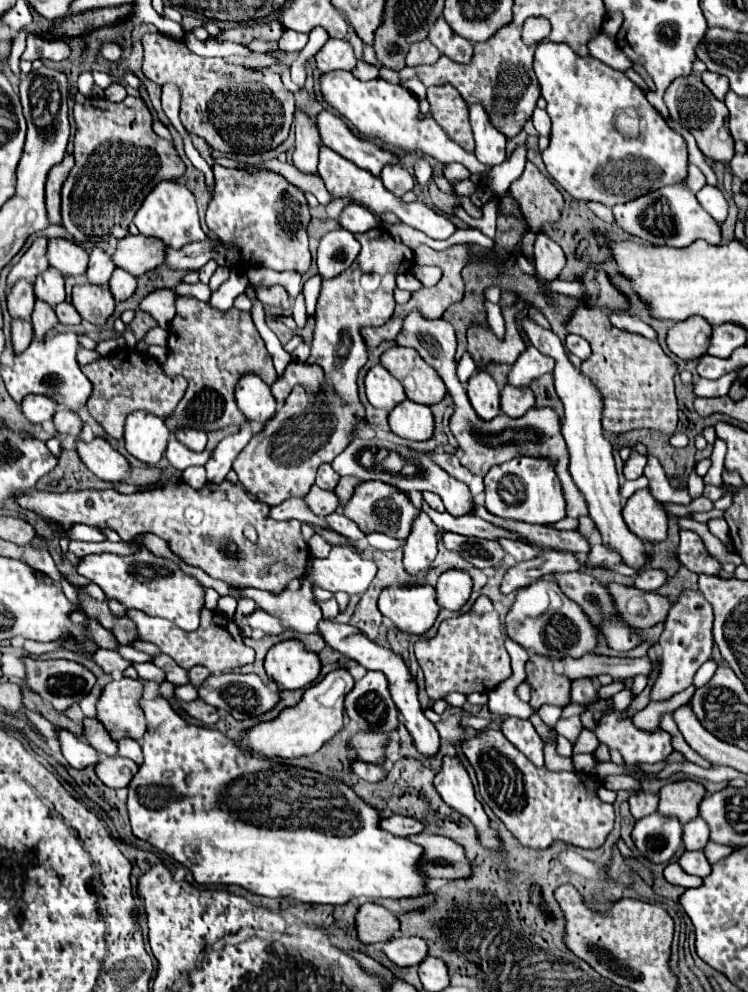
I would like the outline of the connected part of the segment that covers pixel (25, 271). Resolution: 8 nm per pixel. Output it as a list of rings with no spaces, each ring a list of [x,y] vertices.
[[[46,237],[34,239],[32,247],[30,247],[30,249],[22,255],[22,259],[12,267],[12,271],[10,271],[10,275],[8,275],[8,287],[12,287],[18,279],[30,279],[30,283],[34,283],[36,275],[40,275],[42,271],[48,269],[46,247],[48,247],[48,239],[46,239]]]

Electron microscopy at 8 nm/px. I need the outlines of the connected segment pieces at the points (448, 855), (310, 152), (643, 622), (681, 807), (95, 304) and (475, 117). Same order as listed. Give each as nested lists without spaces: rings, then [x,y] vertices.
[[[412,835],[412,843],[424,847],[424,861],[422,871],[428,877],[442,877],[442,879],[468,879],[472,877],[470,859],[464,853],[464,847],[456,841],[440,835]]]
[[[296,109],[296,151],[294,151],[294,167],[302,173],[316,173],[318,153],[322,147],[318,125],[308,117],[306,111]]]
[[[608,583],[608,589],[614,595],[622,619],[638,629],[650,629],[664,623],[672,607],[672,601],[660,593],[644,593],[636,587],[624,587],[618,583]]]
[[[692,779],[674,781],[660,789],[658,811],[662,815],[674,815],[682,823],[688,823],[690,819],[698,817],[698,805],[704,797],[706,797],[704,785],[700,785]]]
[[[88,281],[74,285],[72,303],[78,309],[80,317],[94,325],[104,325],[116,307],[108,285],[94,285]]]
[[[470,107],[470,125],[476,139],[474,155],[478,157],[478,161],[484,165],[502,163],[506,159],[506,137],[490,127],[490,121],[486,119],[486,111],[482,111],[482,107]]]

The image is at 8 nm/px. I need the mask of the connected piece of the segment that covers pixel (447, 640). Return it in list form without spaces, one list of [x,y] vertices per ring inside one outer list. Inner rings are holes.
[[[484,595],[478,597],[472,609],[464,615],[442,621],[432,639],[420,639],[414,645],[414,653],[424,671],[426,693],[430,699],[440,699],[452,691],[464,695],[490,693],[502,679],[508,679],[512,671],[500,631],[499,615],[492,607],[492,601]]]

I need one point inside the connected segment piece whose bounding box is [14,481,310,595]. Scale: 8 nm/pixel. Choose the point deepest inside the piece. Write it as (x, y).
(205, 527)

